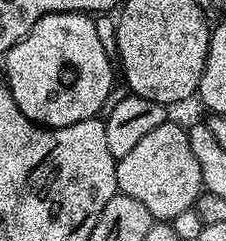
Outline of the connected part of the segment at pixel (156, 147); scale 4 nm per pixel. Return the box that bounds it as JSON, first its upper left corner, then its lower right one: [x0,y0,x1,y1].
[117,119,204,223]

